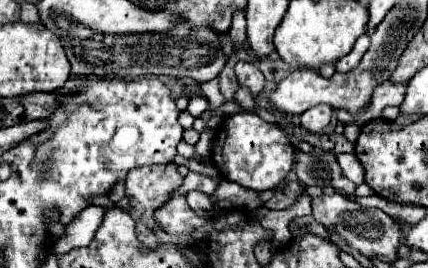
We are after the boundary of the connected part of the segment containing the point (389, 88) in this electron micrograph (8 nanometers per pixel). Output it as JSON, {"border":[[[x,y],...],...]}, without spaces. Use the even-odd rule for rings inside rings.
{"border":[[[385,82],[375,90],[375,94],[371,98],[371,104],[357,118],[353,118],[345,110],[337,110],[337,120],[341,120],[341,124],[357,124],[361,127],[373,118],[379,118],[381,110],[385,106],[397,106],[397,104],[401,104],[401,100],[405,100],[405,84]]]}

